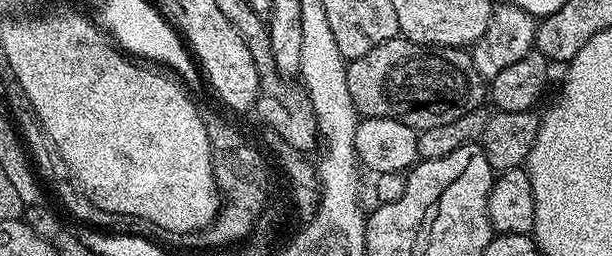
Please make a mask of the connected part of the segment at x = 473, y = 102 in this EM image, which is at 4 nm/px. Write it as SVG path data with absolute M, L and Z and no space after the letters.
M404 38L383 42L375 46L375 50L367 50L367 54L348 61L347 90L351 90L353 105L362 117L395 118L418 130L443 126L443 122L455 122L455 118L471 114L471 110L482 107L487 100L487 80L479 74L472 55L466 49L416 44Z

